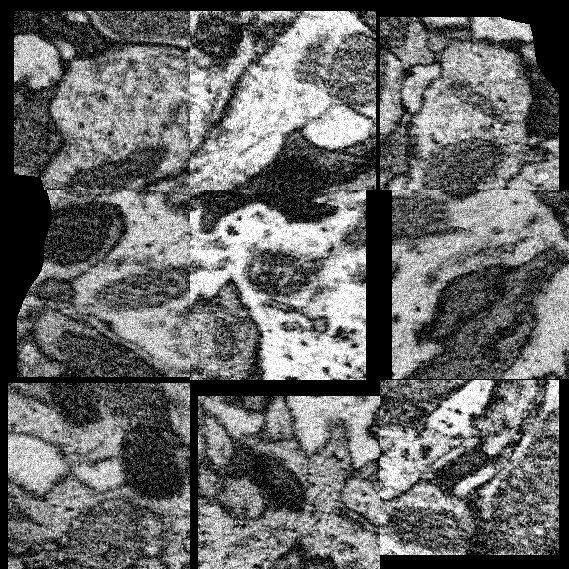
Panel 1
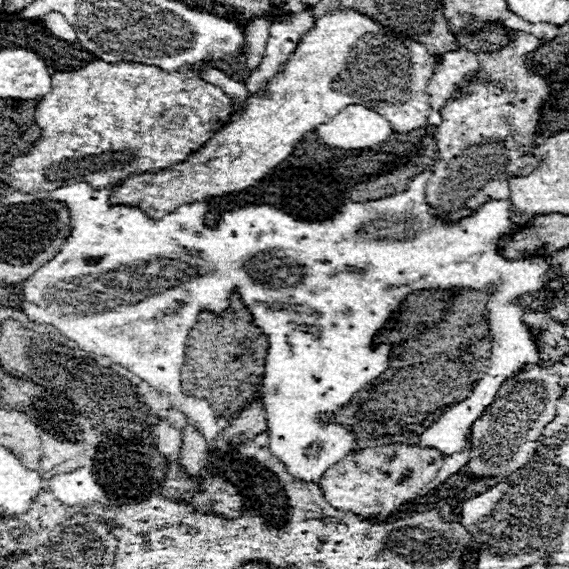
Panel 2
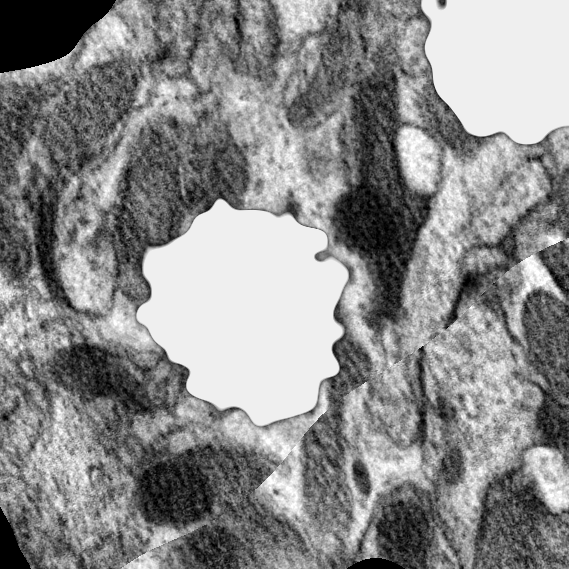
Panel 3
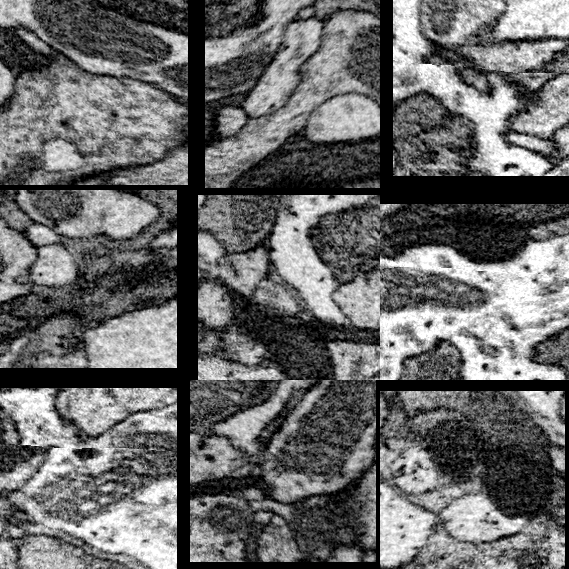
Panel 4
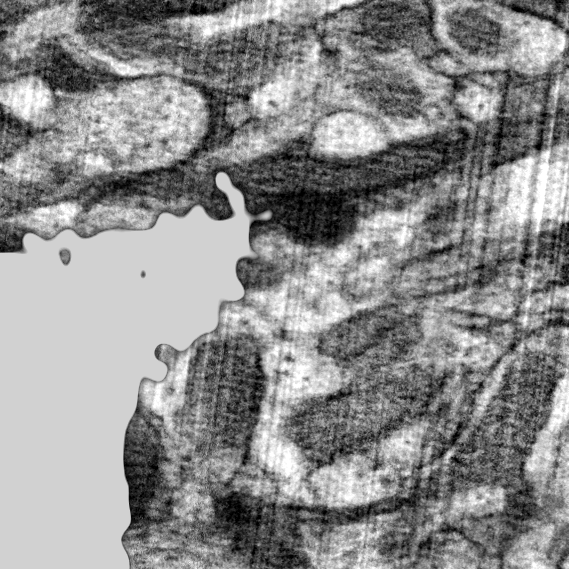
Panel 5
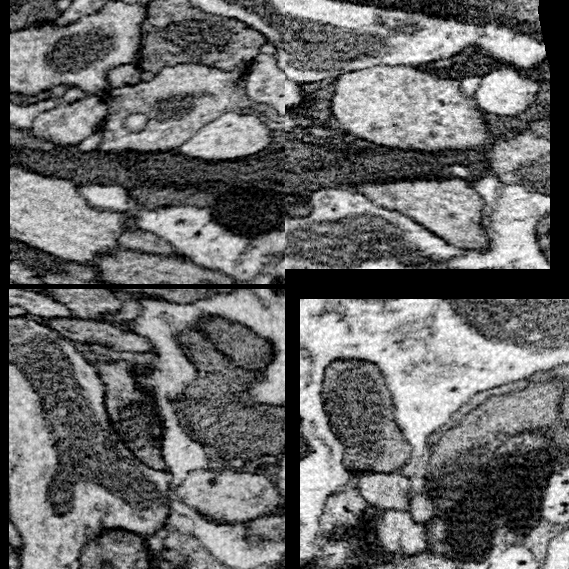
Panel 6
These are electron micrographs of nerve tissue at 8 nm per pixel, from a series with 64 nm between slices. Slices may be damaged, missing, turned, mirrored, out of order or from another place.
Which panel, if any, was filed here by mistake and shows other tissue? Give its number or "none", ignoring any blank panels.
none

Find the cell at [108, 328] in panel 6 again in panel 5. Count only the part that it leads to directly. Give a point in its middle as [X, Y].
[510, 334]

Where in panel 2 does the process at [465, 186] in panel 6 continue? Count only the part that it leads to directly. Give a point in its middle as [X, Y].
[347, 60]

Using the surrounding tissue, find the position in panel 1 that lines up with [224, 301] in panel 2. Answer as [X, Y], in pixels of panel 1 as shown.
[216, 305]

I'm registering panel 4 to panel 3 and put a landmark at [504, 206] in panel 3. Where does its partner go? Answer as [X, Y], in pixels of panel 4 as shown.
[277, 69]

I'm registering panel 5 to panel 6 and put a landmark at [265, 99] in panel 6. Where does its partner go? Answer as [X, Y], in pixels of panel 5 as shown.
[311, 96]

